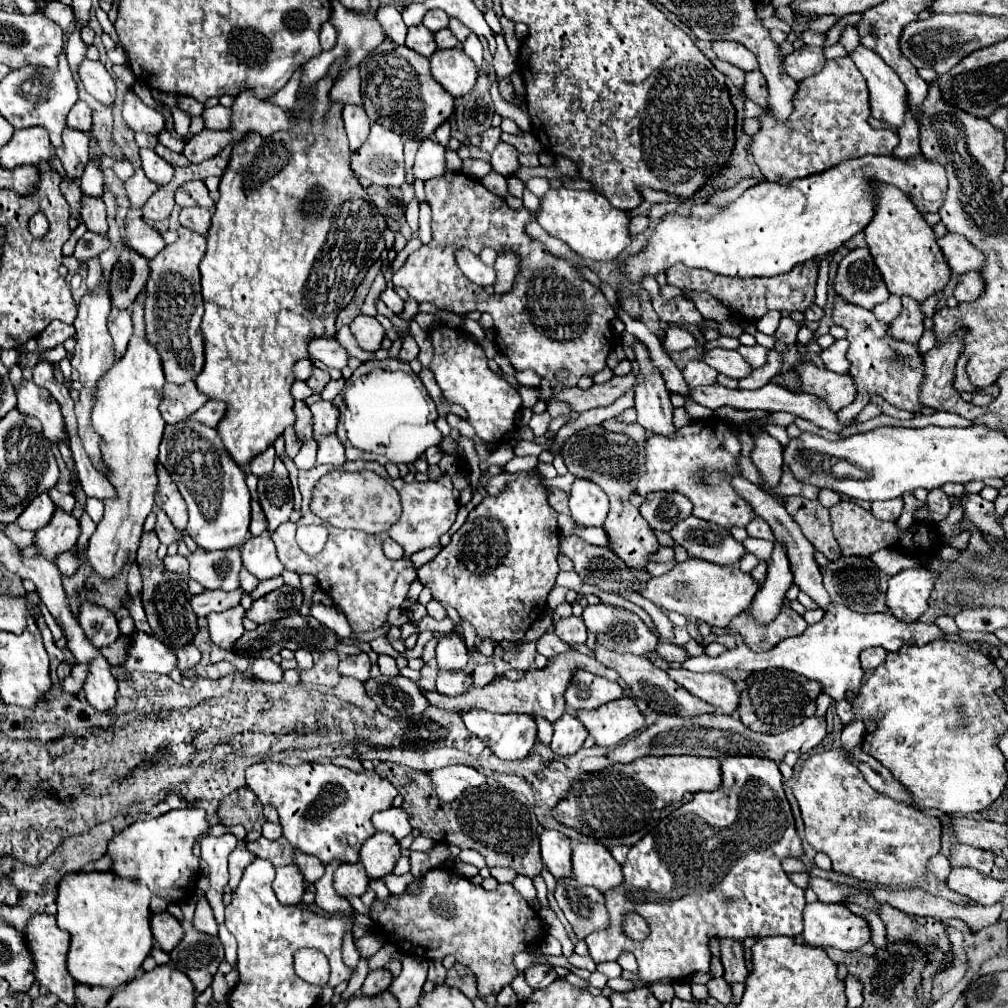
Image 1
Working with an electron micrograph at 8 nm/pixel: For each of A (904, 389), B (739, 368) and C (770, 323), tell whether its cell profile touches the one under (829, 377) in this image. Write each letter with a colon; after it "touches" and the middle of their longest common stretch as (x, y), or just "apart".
A: touches (856, 393)
B: apart
C: apart

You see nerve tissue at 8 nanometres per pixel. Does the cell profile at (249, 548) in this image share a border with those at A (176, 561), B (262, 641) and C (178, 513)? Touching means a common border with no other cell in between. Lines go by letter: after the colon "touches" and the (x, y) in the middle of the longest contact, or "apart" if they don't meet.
A: apart
B: apart
C: apart

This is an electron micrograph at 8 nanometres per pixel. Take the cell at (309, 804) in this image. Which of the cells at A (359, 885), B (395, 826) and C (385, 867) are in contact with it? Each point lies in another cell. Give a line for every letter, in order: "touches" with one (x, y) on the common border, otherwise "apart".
A: touches (350, 862)
B: touches (374, 814)
C: touches (363, 843)

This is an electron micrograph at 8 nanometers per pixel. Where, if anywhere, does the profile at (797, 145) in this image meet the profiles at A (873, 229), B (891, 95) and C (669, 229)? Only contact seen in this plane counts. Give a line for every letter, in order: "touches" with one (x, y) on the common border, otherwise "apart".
A: apart
B: touches (864, 81)
C: touches (827, 169)

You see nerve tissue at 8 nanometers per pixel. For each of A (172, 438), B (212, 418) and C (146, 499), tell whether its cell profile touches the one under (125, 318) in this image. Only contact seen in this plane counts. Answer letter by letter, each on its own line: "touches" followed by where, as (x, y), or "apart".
A: apart
B: apart
C: touches (125, 349)

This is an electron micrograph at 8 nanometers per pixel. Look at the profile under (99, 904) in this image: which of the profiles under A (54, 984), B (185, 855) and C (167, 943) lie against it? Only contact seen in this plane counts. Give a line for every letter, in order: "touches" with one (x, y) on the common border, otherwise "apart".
A: touches (68, 949)
B: touches (140, 881)
C: touches (150, 929)

